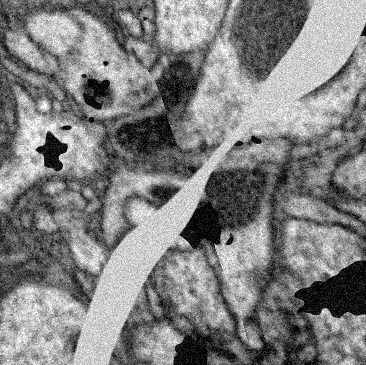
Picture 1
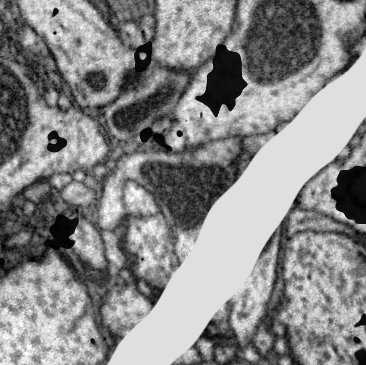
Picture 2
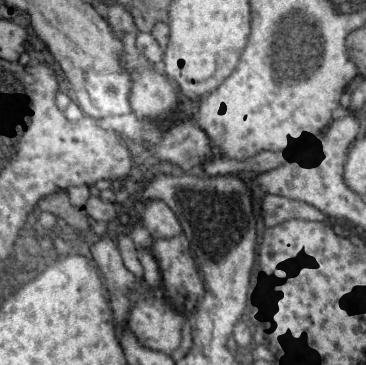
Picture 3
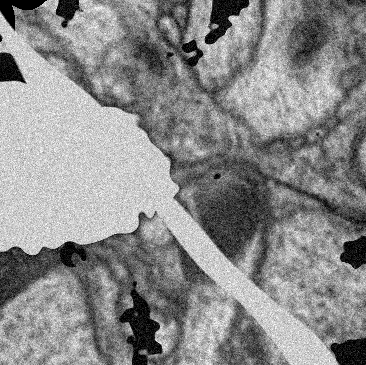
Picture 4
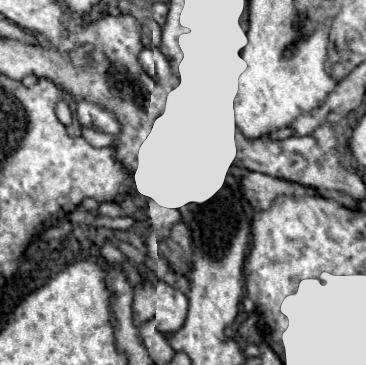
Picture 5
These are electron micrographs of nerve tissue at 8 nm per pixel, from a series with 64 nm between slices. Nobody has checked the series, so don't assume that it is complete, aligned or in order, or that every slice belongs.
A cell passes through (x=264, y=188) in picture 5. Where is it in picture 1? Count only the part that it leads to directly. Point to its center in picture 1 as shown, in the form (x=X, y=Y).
(x=314, y=209)

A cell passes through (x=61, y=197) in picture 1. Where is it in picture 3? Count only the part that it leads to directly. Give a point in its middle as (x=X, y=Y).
(x=95, y=209)

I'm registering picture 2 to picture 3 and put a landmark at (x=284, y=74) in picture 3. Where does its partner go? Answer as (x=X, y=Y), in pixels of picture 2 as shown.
(x=268, y=63)

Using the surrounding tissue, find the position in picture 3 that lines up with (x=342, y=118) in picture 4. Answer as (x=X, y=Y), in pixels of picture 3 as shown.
(x=335, y=124)

